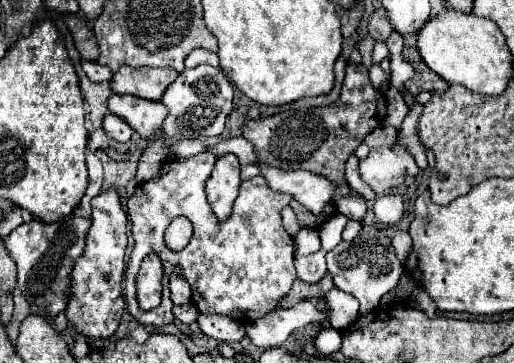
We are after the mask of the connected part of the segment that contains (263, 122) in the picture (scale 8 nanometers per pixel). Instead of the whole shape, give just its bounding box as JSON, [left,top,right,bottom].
[243,65,387,183]

